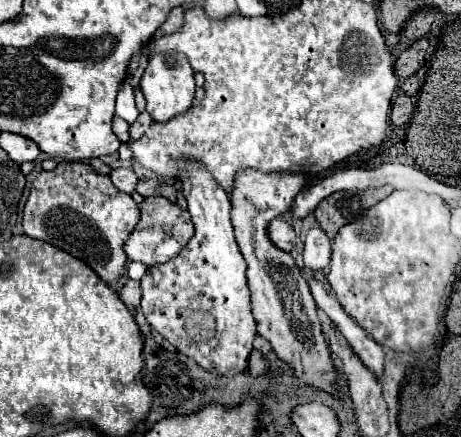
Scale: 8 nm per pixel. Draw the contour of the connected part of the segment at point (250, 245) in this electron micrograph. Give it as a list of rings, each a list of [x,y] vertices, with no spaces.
[[[240,169],[230,193],[232,225],[238,247],[248,263],[248,287],[252,315],[258,323],[258,333],[272,345],[274,353],[286,361],[294,373],[324,391],[334,389],[334,367],[328,341],[322,335],[316,303],[310,295],[304,273],[290,253],[276,249],[268,241],[268,221],[290,211],[292,201],[304,187],[304,175],[298,173],[258,173],[258,169]]]

